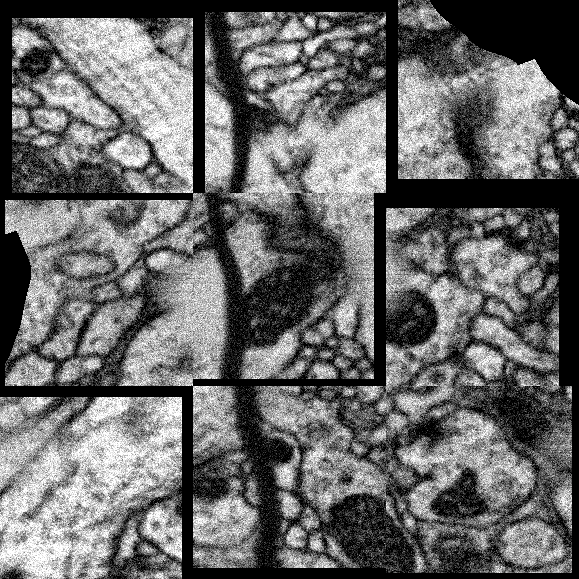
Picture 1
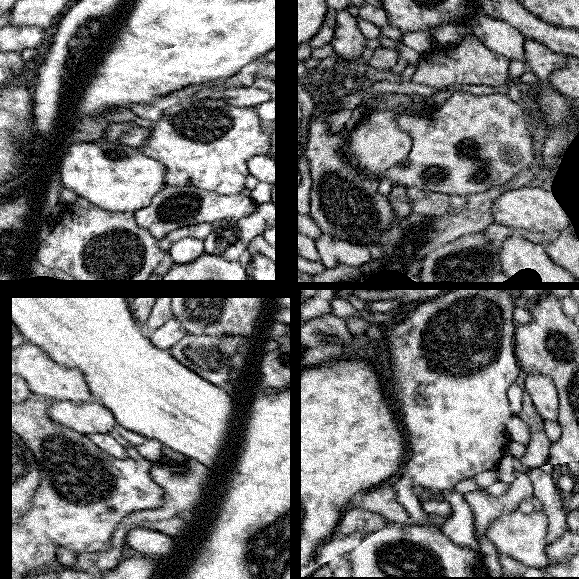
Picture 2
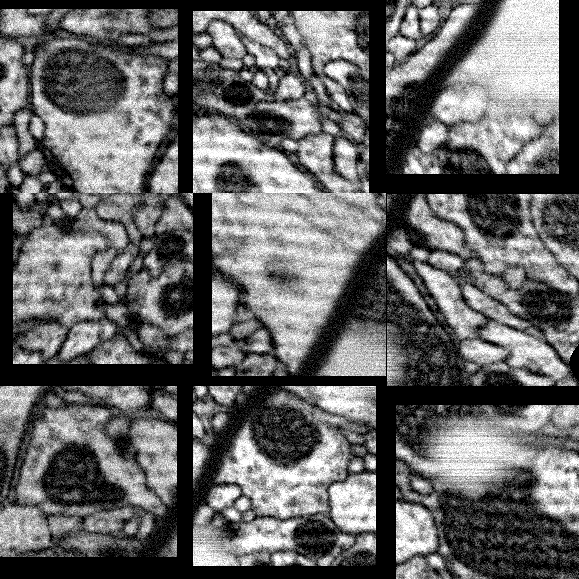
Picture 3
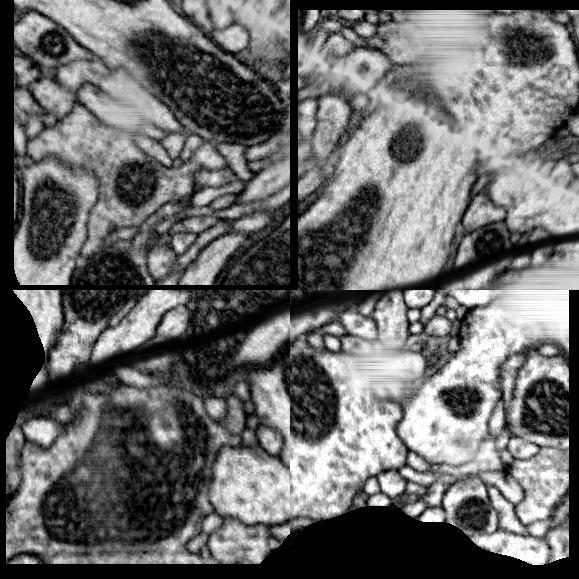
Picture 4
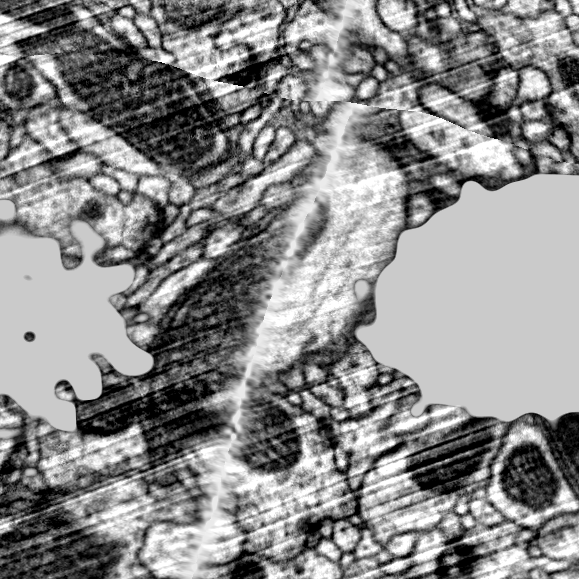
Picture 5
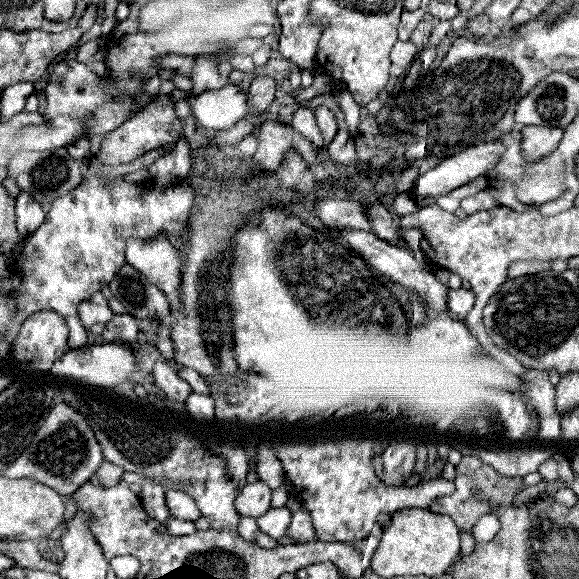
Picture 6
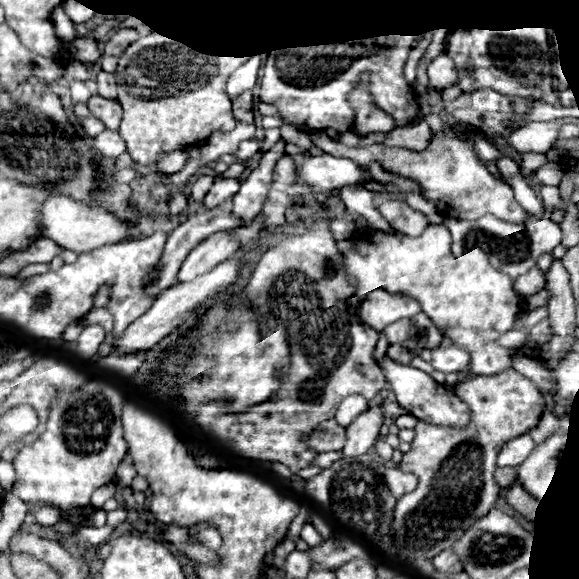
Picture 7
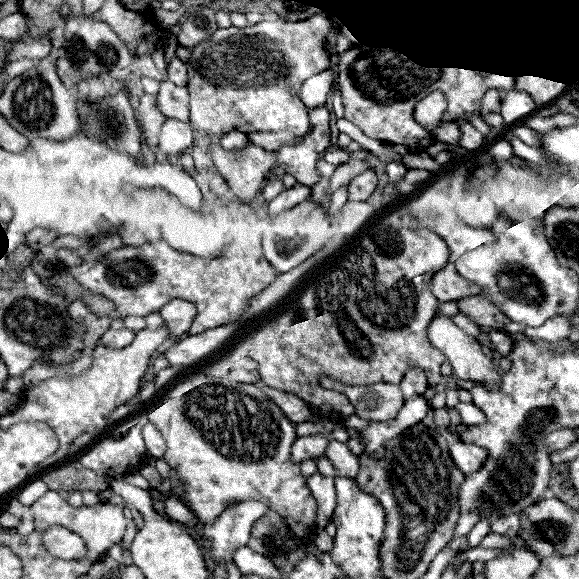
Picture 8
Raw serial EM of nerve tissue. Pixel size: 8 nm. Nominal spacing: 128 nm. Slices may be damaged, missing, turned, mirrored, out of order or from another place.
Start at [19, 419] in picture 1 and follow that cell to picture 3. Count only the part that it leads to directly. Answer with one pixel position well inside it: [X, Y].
[572, 411]

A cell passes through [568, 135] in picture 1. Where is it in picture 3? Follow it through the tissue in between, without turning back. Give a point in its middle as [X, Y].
[30, 166]

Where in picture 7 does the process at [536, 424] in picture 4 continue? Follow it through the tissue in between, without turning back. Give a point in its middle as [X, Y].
[490, 552]

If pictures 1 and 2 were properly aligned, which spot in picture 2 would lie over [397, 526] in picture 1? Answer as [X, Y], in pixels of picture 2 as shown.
[378, 193]

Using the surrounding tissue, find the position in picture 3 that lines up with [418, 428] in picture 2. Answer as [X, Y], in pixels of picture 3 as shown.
[130, 162]

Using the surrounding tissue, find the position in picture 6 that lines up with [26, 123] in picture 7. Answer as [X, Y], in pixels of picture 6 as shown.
[481, 78]

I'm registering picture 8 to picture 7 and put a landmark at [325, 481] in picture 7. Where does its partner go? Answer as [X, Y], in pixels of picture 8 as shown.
[380, 445]

